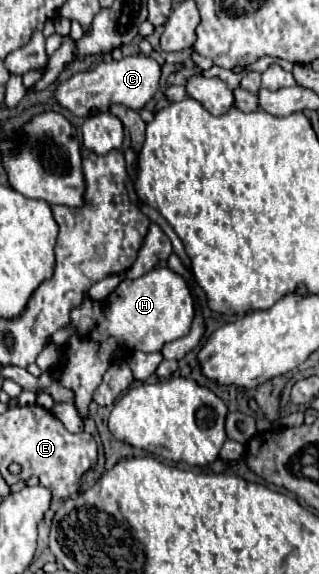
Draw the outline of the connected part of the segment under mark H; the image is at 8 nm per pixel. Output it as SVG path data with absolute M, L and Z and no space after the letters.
M154 268L136 280L122 280L120 286L114 290L114 294L108 296L108 300L92 302L90 298L86 298L80 308L74 308L70 324L78 328L78 334L74 338L70 338L70 342L64 346L64 360L60 366L60 372L62 372L60 384L74 390L78 414L82 418L88 416L88 404L92 400L92 394L98 388L98 384L102 382L102 374L110 367L112 352L118 346L120 348L128 346L130 352L136 352L136 350L158 352L158 350L162 350L164 344L186 336L190 330L190 324L192 324L192 318L194 318L194 300L190 296L190 290L188 290L186 282L178 274L174 274L170 268Z

